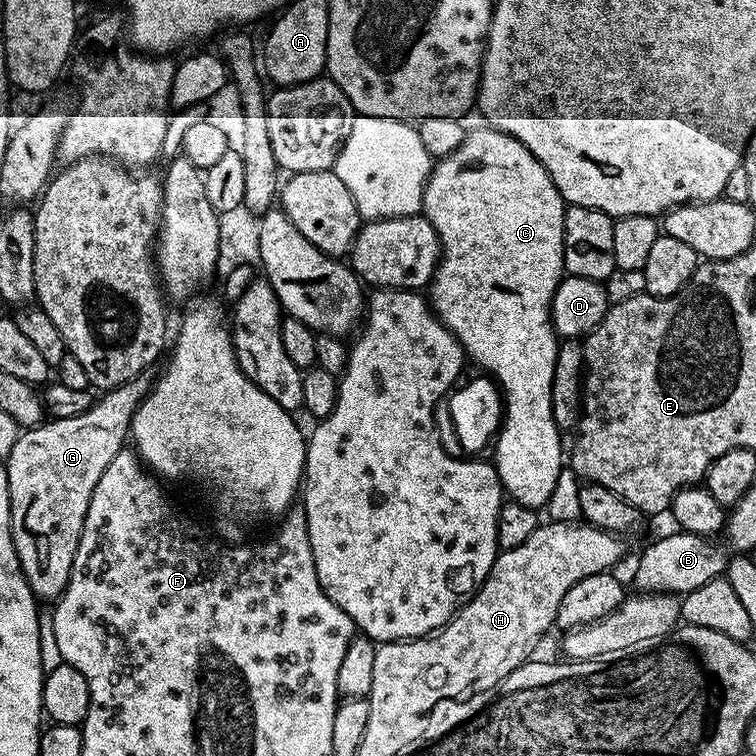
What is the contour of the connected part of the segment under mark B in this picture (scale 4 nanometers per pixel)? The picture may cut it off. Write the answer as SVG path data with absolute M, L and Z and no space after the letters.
M672 530L669 536L656 540L640 556L636 564L636 584L644 594L687 594L706 586L706 582L721 579L730 559L716 545L715 539L693 532Z

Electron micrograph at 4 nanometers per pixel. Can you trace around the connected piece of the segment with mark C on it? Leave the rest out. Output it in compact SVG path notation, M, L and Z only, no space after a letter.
M483 126L467 133L463 142L454 150L454 154L446 154L446 158L435 161L432 165L432 173L428 175L428 181L424 187L424 207L422 215L428 219L430 226L440 239L440 259L436 262L436 273L432 275L430 283L430 303L432 311L447 328L452 331L454 338L464 348L465 357L472 360L489 377L496 382L502 393L503 415L502 423L498 429L498 435L494 440L496 446L496 473L500 479L500 485L505 490L507 499L516 500L522 506L543 509L547 505L551 491L554 490L554 482L558 482L558 474L566 460L566 452L560 449L561 428L556 425L552 416L551 408L551 386L554 382L555 356L558 345L556 329L552 327L550 313L552 310L552 296L555 294L560 281L564 279L564 255L562 254L562 238L564 237L564 209L566 207L562 194L558 194L558 186L554 186L554 178L546 174L546 166L522 146L514 137L499 132L497 128Z

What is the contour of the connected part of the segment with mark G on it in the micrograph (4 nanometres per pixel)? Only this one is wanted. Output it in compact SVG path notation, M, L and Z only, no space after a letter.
M155 367L139 372L129 382L107 389L104 396L97 399L82 414L74 414L74 418L52 418L41 422L34 428L19 433L13 449L6 457L8 469L8 493L10 494L10 514L12 515L12 541L18 554L18 562L26 582L37 601L55 602L66 590L70 582L70 570L74 566L74 554L78 550L80 531L86 522L86 510L90 506L90 498L94 494L94 486L98 486L98 478L114 462L114 454L125 447L130 436L132 415L148 396L158 375Z

